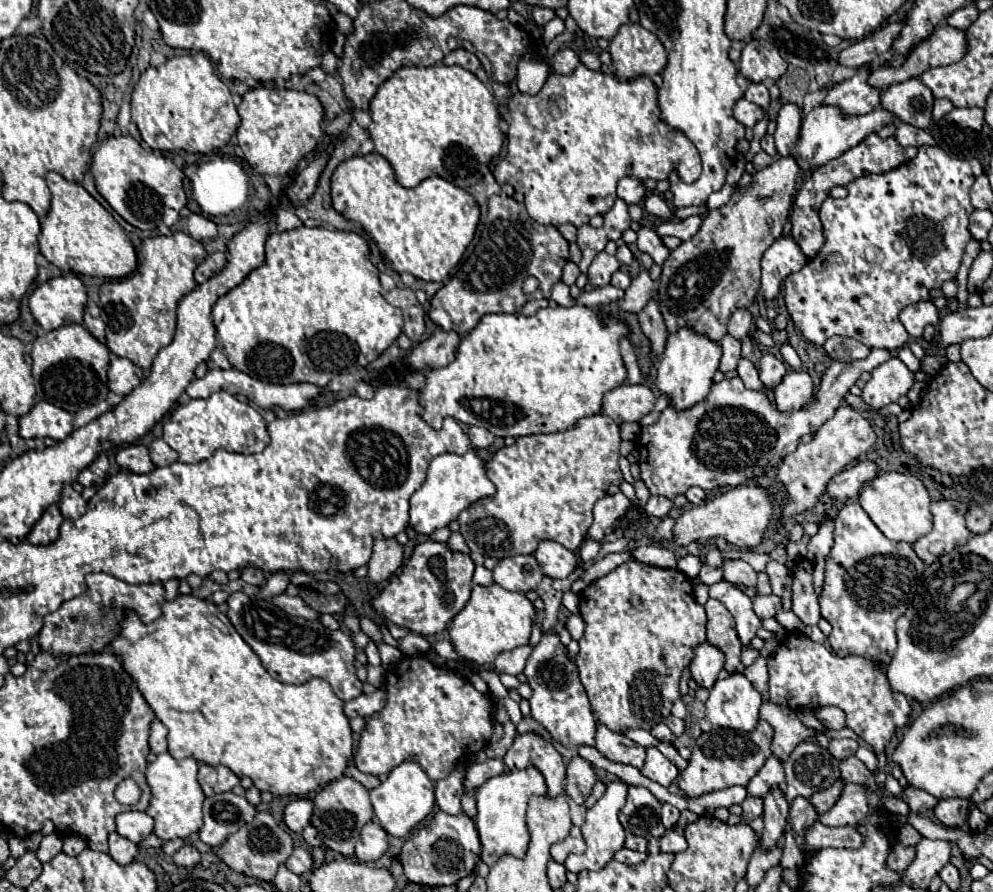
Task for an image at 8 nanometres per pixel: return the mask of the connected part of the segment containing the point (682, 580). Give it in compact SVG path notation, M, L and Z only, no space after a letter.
M628 560L586 586L578 598L586 630L578 640L580 652L574 662L598 722L614 732L622 732L624 728L650 730L664 722L670 716L672 704L680 698L678 684L692 660L692 648L706 640L706 612L694 598L690 578L676 568L656 568Z

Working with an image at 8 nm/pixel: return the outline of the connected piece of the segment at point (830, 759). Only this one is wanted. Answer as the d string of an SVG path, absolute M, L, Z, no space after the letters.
M800 742L784 762L786 798L792 802L798 796L812 796L826 790L840 778L838 760L816 742Z

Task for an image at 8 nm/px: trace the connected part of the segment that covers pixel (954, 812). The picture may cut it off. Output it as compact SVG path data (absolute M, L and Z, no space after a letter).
M948 798L948 800L940 800L934 814L936 820L944 826L962 826L968 814L970 802L968 800L960 800L960 798Z

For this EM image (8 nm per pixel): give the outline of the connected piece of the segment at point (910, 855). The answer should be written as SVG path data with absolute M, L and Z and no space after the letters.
M898 842L892 848L892 858L888 858L888 866L896 872L904 872L912 864L914 858L916 858L916 848L914 846L904 846L902 842Z

